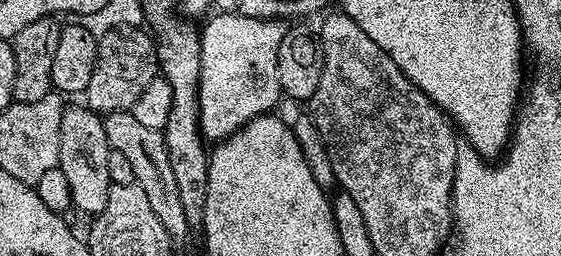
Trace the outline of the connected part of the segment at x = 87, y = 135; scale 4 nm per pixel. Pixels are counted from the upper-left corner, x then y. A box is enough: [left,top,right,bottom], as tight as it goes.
[57,106,111,218]

